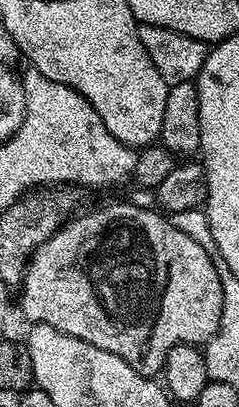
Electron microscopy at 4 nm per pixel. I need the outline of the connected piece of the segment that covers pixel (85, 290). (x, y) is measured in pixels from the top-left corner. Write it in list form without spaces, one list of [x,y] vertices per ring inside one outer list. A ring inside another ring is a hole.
[[[117,201],[114,205],[101,205],[98,209],[91,210],[90,213],[80,213],[69,217],[60,229],[57,229],[45,243],[39,245],[28,262],[24,280],[19,286],[21,313],[26,317],[26,322],[55,327],[55,331],[63,331],[75,339],[83,339],[83,343],[91,343],[91,347],[111,351],[111,355],[119,355],[119,359],[123,359],[123,363],[139,371],[139,375],[151,378],[156,378],[164,370],[167,351],[171,351],[171,347],[179,344],[201,347],[217,334],[223,315],[222,274],[217,273],[217,267],[213,263],[214,258],[208,250],[199,247],[195,239],[179,231],[179,227],[175,227],[168,216],[160,212],[152,213],[151,210],[144,209],[141,205],[124,205],[123,202]]]

